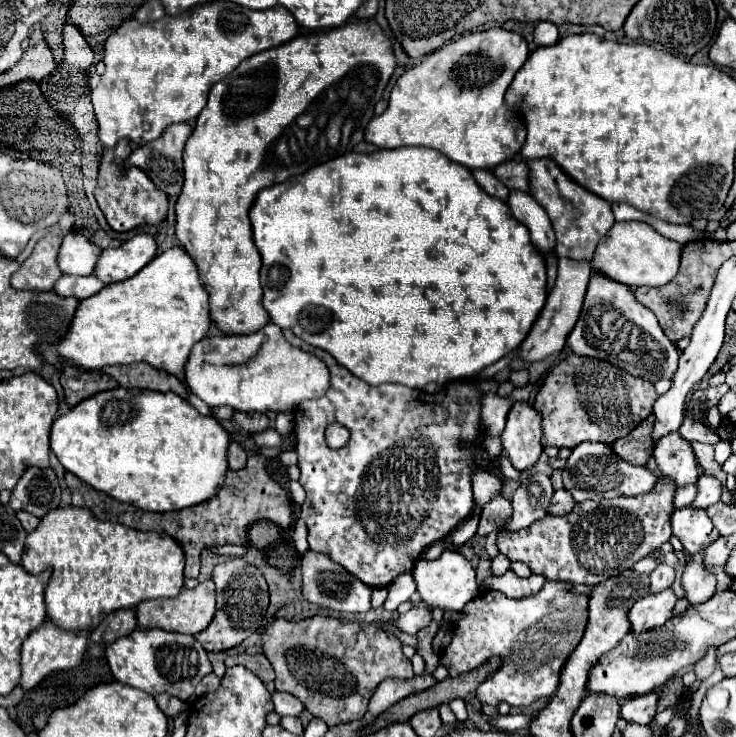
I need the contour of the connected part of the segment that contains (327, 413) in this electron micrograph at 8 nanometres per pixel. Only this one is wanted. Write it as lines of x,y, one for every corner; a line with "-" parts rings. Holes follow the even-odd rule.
314,349
312,353
330,369
330,387
324,397
302,401
294,409
300,485
306,491
300,517
308,525
308,543
312,551
326,553
362,583
370,587
388,587
400,573
412,571
420,555
432,543
450,535
458,523
472,515
472,473
478,469
472,447
484,433
480,401
486,393
498,391
498,381
454,381
432,395
392,383
372,387
338,365
330,353
322,349
-
330,423
340,423
350,431
346,447
330,449
326,445
324,429

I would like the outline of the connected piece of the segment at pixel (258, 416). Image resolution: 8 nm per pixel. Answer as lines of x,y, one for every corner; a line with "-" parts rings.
236,411
234,413
234,421
242,429
246,429
248,433
256,433
256,431
268,429
268,417
262,415
262,413
240,413
240,411

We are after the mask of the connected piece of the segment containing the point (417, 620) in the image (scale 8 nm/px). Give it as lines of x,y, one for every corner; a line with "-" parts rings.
412,607
408,613
400,615
400,619
394,621
394,625
408,635
416,635
422,627
428,627
430,621
432,621
432,611
428,607

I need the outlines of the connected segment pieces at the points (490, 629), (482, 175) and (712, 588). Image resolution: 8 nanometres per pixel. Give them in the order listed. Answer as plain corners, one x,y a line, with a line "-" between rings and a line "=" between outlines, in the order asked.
546,581
546,585
530,597
510,599
498,591
486,591
478,595
462,609
464,617
454,625
454,639
442,653
442,665
450,669
450,677
456,677
460,673
476,669
478,665
496,655
502,657
502,667
492,673
476,691
482,705
496,707
498,701
508,701
512,707
528,707
542,697
548,699
558,689
562,665
566,663
574,647
580,643
588,621
588,595
574,593
572,587
574,585
568,581
=
472,171
472,175
474,175
474,179
478,181
478,185
486,191
486,193
490,193
492,197
498,197
498,199
502,199
502,201
506,201
508,199
508,195
510,195
510,189
506,189
506,185
502,185
490,171
=
702,551
694,553
686,563
682,575
682,587
690,605
704,603
716,593
716,577
706,569
706,565
702,565

